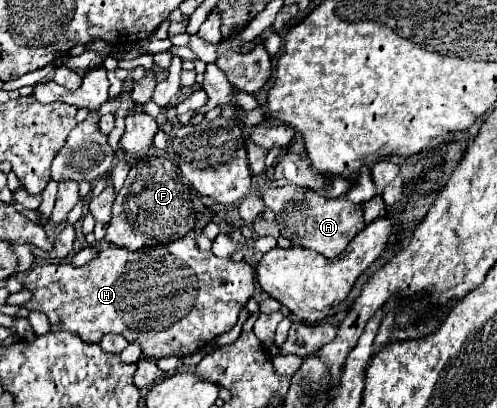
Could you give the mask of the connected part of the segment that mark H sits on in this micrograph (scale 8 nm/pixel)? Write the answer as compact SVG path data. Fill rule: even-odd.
M186 234L176 242L136 252L110 246L80 268L68 262L40 264L26 274L24 288L32 292L24 308L46 314L52 330L76 332L86 342L100 342L104 334L114 332L122 334L128 342L140 344L146 358L184 358L236 324L240 310L254 296L254 268L246 260L236 262L232 258L218 258L210 250L200 250L194 234Z

